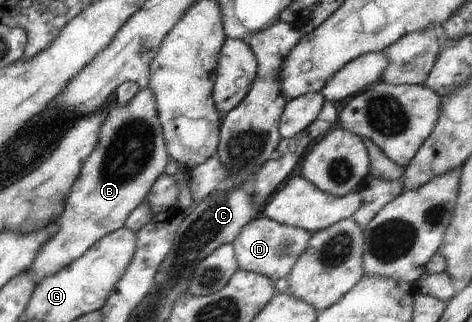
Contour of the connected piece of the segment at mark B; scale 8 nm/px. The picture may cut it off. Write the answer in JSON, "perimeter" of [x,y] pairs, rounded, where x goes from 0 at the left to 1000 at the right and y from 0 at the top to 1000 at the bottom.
{"perimeter":[[[299,276],[265,326],[239,335],[220,366],[210,435],[176,506],[133,665],[121,677],[127,717],[110,733],[72,801],[59,848],[76,876],[125,845],[161,801],[176,795],[208,745],[263,705],[282,652],[307,627],[311,602],[358,503],[347,416],[331,339],[324,283]]]}

